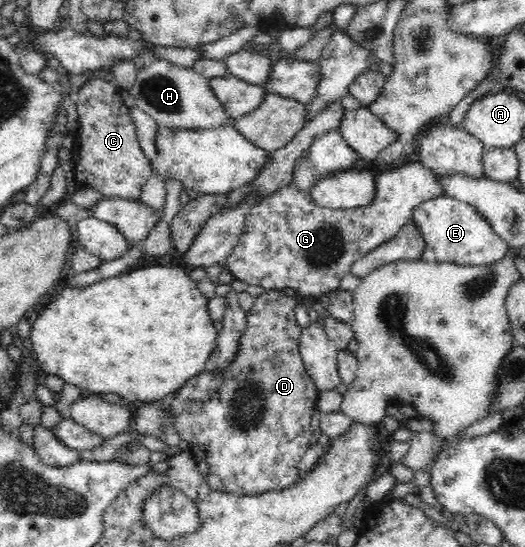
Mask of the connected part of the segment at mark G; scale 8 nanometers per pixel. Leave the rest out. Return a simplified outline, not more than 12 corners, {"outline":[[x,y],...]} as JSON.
{"outline":[[421,162],[375,176],[366,206],[293,185],[248,214],[224,268],[321,296],[442,196]]}

